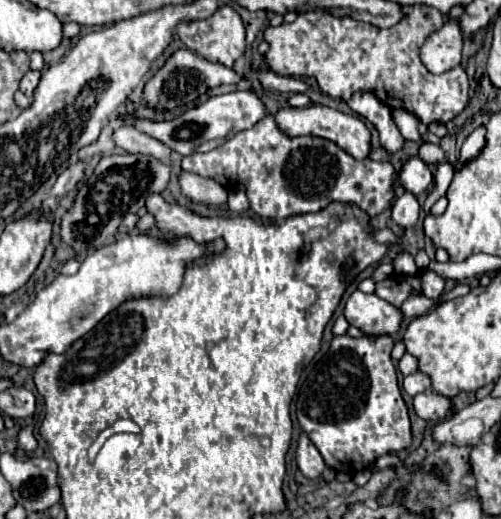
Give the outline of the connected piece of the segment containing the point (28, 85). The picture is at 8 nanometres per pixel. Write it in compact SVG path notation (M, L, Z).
M28 71L22 81L20 81L20 91L26 95L26 97L34 97L34 89L38 87L38 81L42 77L42 71Z

